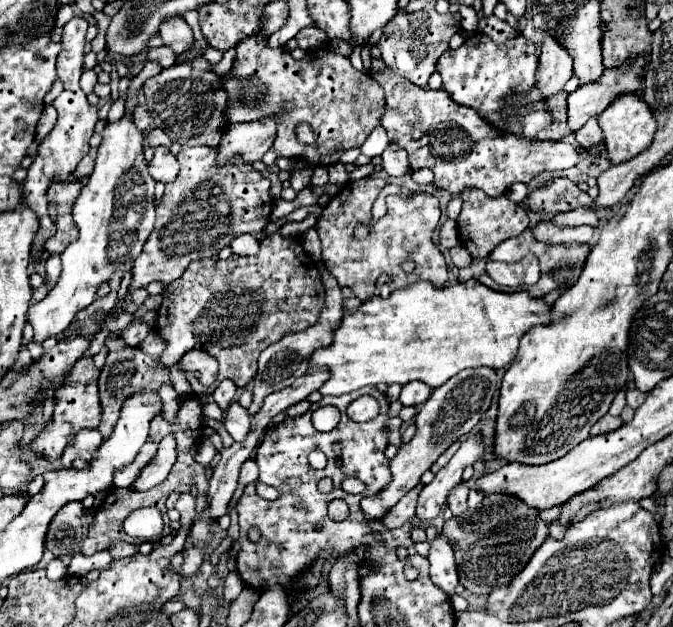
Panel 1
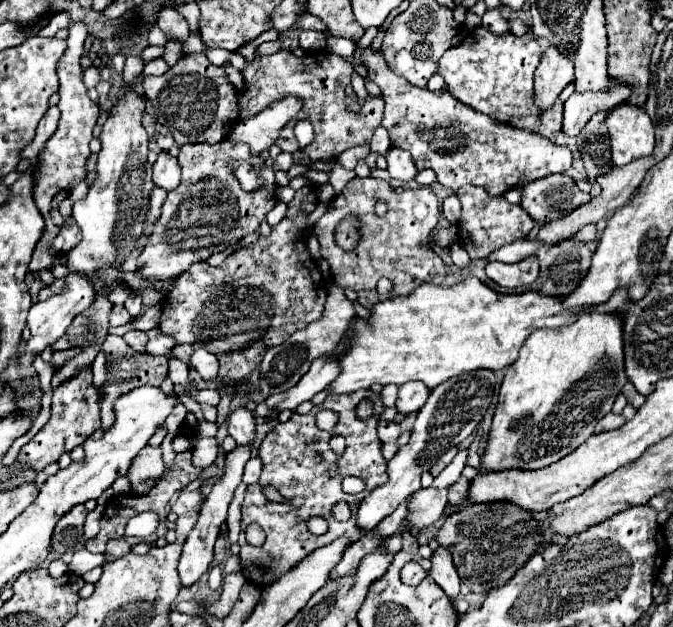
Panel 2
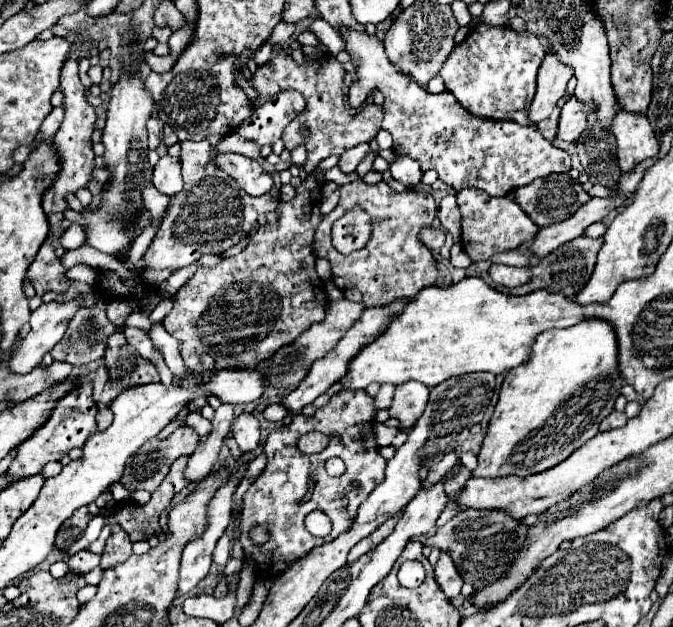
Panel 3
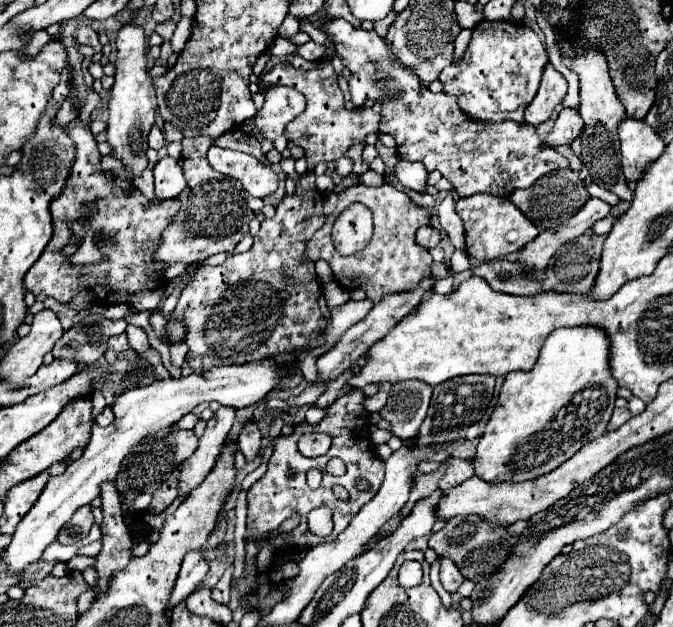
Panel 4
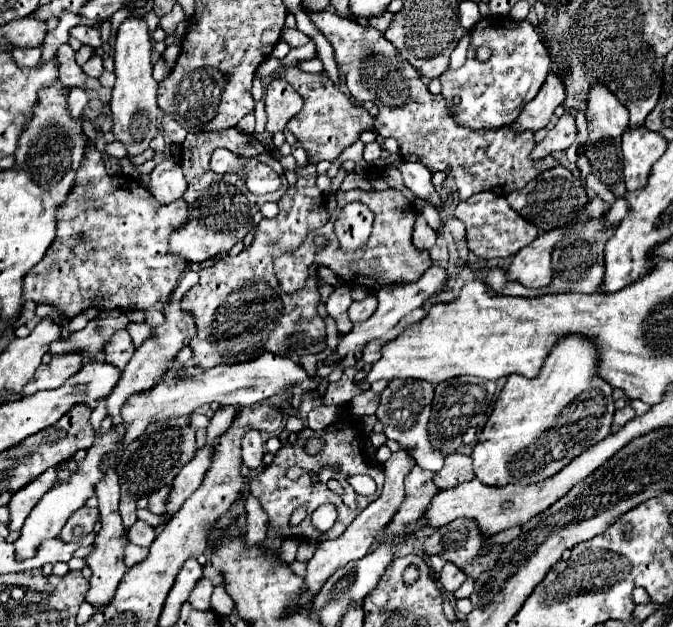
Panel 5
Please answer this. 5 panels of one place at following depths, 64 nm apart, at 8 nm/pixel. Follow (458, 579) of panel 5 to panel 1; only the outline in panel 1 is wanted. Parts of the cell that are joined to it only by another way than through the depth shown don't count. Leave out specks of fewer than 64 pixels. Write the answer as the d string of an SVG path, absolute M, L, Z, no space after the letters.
M436 536L430 544L430 578L436 586L440 586L448 596L454 596L454 590L458 586L458 574L454 564L452 546L444 536Z

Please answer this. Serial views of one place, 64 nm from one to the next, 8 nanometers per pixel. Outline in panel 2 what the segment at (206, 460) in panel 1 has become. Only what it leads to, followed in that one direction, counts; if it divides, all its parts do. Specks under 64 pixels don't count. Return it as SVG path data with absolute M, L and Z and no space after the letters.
M200 438L196 442L196 448L192 450L192 464L202 470L208 468L210 464L214 464L218 450L220 450L220 442L216 438Z

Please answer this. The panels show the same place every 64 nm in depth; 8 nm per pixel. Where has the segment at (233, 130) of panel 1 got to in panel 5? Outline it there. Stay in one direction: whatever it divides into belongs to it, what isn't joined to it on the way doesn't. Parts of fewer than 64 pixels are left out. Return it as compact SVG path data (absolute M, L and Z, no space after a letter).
M274 78L268 84L264 102L268 112L266 130L270 134L284 130L288 120L302 110L302 96L284 78Z

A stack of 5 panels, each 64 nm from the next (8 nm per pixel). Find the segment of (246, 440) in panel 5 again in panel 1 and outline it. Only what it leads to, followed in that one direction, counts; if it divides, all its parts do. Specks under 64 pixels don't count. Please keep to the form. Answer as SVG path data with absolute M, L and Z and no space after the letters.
M238 402L230 404L230 408L226 410L226 422L224 422L228 434L236 440L242 442L248 432L250 432L250 414L248 410L244 410Z

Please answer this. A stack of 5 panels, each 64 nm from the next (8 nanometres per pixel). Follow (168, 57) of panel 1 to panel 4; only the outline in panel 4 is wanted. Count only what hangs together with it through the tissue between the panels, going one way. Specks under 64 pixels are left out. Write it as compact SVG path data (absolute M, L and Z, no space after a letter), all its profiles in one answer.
M182 16L182 20L178 22L178 26L174 30L174 36L170 40L174 54L180 54L182 52L182 46L188 42L188 38L190 38L190 26L192 26L192 18Z

